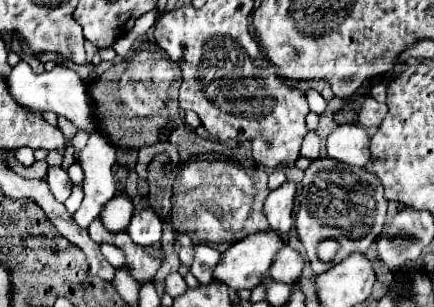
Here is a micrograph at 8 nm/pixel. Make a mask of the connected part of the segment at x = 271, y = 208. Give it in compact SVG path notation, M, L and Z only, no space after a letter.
M286 181L280 189L272 191L264 201L264 215L270 223L270 229L280 237L286 237L292 227L292 207L294 207L296 185Z

